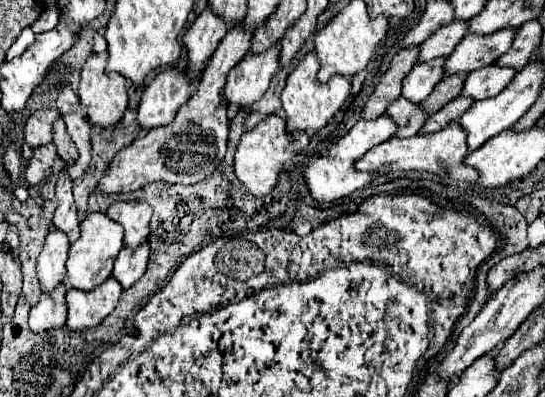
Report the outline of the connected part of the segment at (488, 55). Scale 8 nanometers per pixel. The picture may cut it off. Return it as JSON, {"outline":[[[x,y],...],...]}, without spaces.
{"outline":[[[499,29],[491,35],[467,33],[447,59],[447,75],[471,73],[475,69],[495,63],[513,45],[515,33],[517,29]]]}

